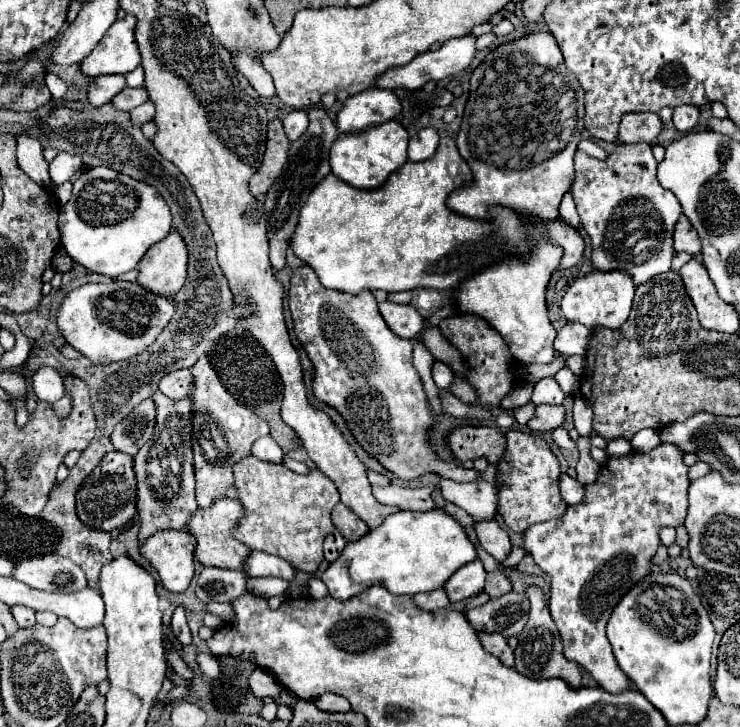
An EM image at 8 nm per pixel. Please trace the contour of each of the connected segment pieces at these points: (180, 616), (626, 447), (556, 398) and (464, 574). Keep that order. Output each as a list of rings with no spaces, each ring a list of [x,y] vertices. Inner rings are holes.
[[[176,607],[174,615],[172,615],[172,633],[182,645],[192,643],[192,635],[190,635],[190,629],[188,629],[188,623],[186,623],[186,613],[184,613],[182,607]]]
[[[614,439],[606,445],[606,453],[616,453],[616,457],[624,457],[630,453],[630,441],[628,439]]]
[[[542,379],[534,385],[534,395],[532,395],[532,403],[540,405],[540,403],[552,403],[552,405],[562,405],[564,401],[564,393],[560,389],[560,385],[554,379]]]
[[[480,559],[460,567],[450,581],[446,581],[444,591],[448,593],[448,601],[456,603],[456,601],[464,601],[470,599],[474,595],[478,595],[484,589],[484,581],[486,581],[486,571]]]

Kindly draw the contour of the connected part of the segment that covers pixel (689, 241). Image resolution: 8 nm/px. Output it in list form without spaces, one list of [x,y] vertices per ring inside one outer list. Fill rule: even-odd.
[[[680,215],[678,223],[676,223],[676,229],[674,229],[674,249],[680,253],[680,251],[686,251],[686,253],[700,253],[700,237],[696,233],[696,229],[692,229],[690,221]]]

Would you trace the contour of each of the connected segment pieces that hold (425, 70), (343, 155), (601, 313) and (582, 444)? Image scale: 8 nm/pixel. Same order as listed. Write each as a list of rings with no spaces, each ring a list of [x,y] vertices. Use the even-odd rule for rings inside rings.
[[[464,35],[464,37],[458,37],[458,39],[450,39],[446,41],[438,51],[428,51],[428,53],[422,53],[420,57],[414,57],[408,65],[400,67],[400,69],[388,69],[388,73],[384,73],[384,77],[380,77],[380,81],[376,81],[376,87],[378,89],[408,89],[408,91],[418,91],[424,87],[426,81],[442,81],[442,79],[448,79],[460,71],[464,71],[474,55],[476,55],[476,47],[474,47],[476,39],[472,35]]]
[[[386,121],[384,125],[374,125],[372,129],[364,129],[364,133],[350,133],[350,137],[336,137],[330,149],[330,167],[332,173],[356,189],[376,189],[380,187],[388,175],[400,169],[408,157],[408,133],[396,121]]]
[[[590,271],[586,277],[576,279],[566,295],[562,297],[562,313],[570,323],[582,323],[588,329],[594,327],[608,327],[608,329],[620,329],[624,321],[628,319],[632,299],[634,299],[636,285],[632,283],[630,275],[624,271]]]
[[[580,437],[576,441],[576,445],[578,445],[578,451],[580,451],[580,459],[578,459],[578,465],[576,465],[576,471],[578,471],[576,479],[582,485],[590,485],[598,477],[600,463],[596,463],[590,455],[590,437]]]

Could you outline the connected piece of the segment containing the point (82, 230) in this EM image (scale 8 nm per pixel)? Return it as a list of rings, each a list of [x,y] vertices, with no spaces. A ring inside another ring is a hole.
[[[108,167],[82,171],[74,181],[72,199],[60,205],[60,233],[66,253],[86,269],[116,277],[132,271],[144,253],[162,241],[172,229],[172,215],[166,201],[152,185],[116,173]]]

